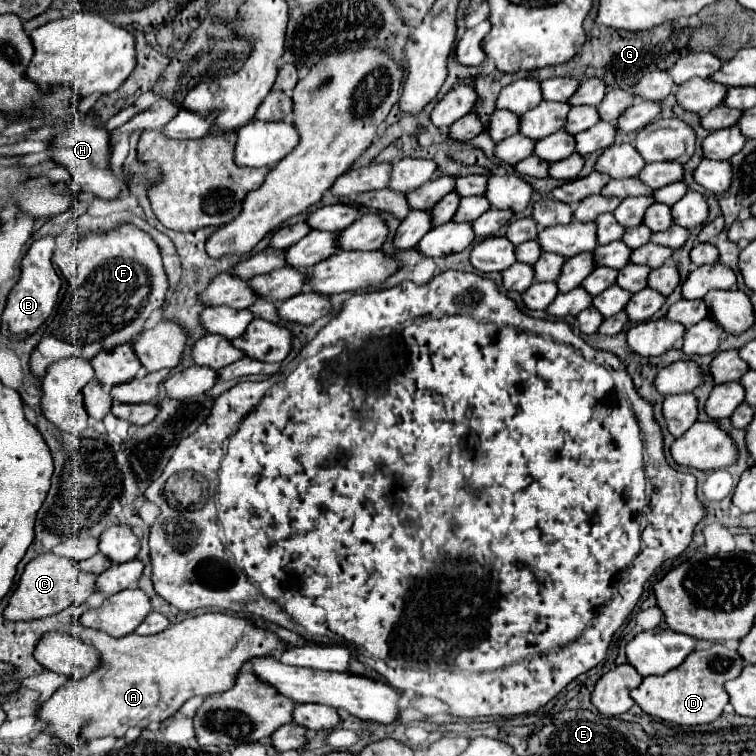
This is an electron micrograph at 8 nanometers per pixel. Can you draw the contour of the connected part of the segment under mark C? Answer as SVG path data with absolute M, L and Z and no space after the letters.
M52 552L42 554L34 558L24 574L20 576L18 588L10 596L10 602L4 610L4 616L10 620L36 620L36 618L46 618L54 616L68 606L74 604L84 604L90 594L96 592L96 576L94 574L84 574L82 570L76 568L76 564L70 558L56 556Z

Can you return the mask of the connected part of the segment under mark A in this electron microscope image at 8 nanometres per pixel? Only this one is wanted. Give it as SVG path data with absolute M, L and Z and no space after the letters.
M202 614L196 618L186 618L180 624L172 624L160 634L154 636L140 636L140 634L128 634L124 638L112 638L98 630L88 630L80 622L74 624L72 636L78 640L94 646L102 658L102 666L98 670L86 674L86 678L68 678L64 686L60 686L46 702L40 704L36 710L36 716L46 724L42 730L44 734L58 738L64 746L72 750L84 748L94 738L114 736L124 738L126 730L136 726L140 730L150 728L150 724L158 726L170 716L178 712L178 708L192 696L210 696L228 690L234 680L236 672L256 656L268 656L278 652L284 652L284 644L272 634L262 628L252 626L250 620L226 616L226 614Z

